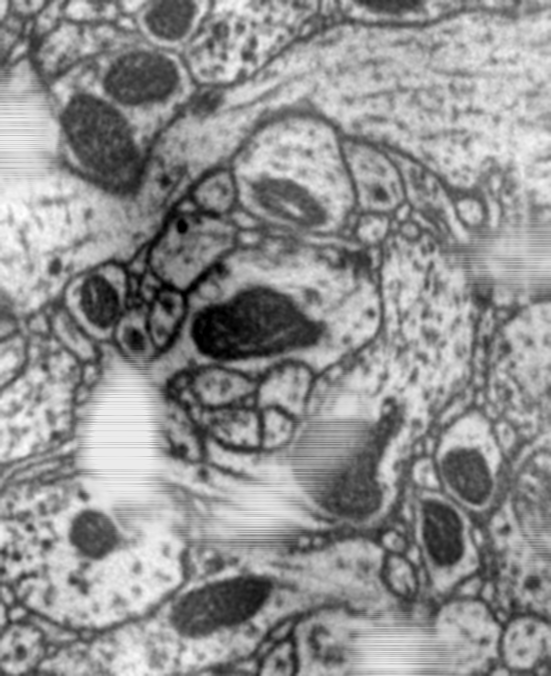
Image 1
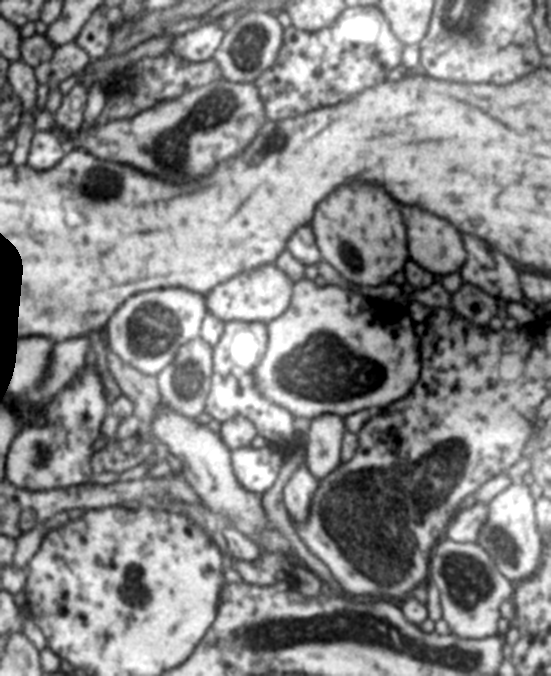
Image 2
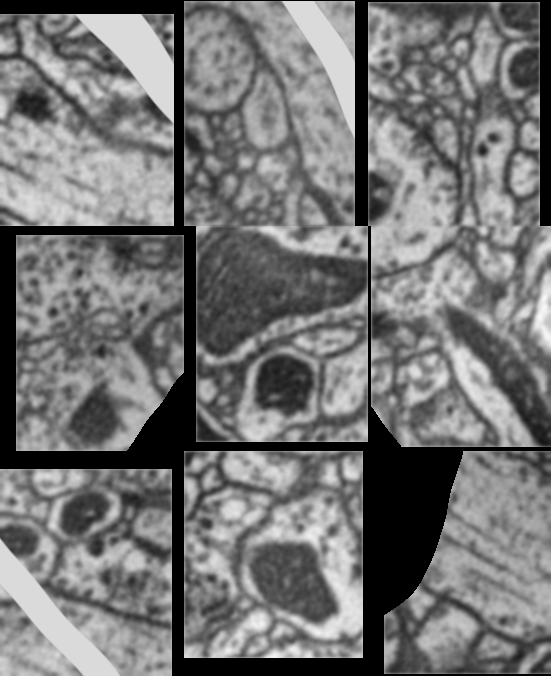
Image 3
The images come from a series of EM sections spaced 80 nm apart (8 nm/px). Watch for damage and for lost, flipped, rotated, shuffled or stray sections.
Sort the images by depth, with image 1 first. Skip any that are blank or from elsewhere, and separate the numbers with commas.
1, 2, 3

